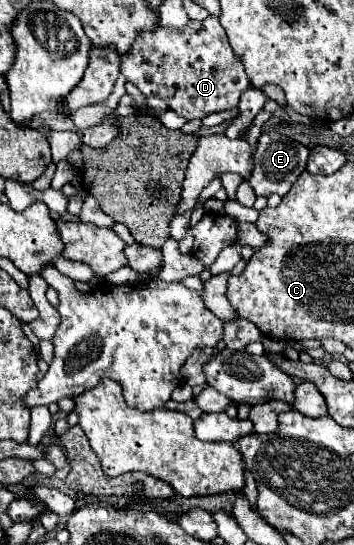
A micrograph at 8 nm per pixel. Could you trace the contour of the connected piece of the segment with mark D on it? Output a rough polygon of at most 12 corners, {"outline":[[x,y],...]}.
{"outline":[[217,17],[141,33],[121,73],[187,121],[251,85]]}

